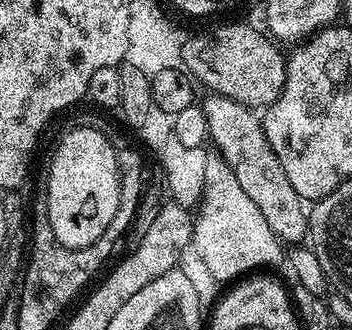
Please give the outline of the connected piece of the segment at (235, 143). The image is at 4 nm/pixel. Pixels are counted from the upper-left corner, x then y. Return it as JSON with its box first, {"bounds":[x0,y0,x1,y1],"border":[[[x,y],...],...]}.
{"bounds":[202,95,310,243],"border":[[[208,95],[202,104],[211,144],[216,144],[215,152],[223,157],[230,171],[234,171],[242,191],[246,191],[246,196],[262,211],[266,223],[270,223],[270,231],[274,231],[282,243],[303,242],[310,233],[306,205],[298,191],[294,191],[282,163],[278,163],[278,155],[274,155],[266,139],[263,120],[257,114],[255,117],[249,106],[229,97]]]}

